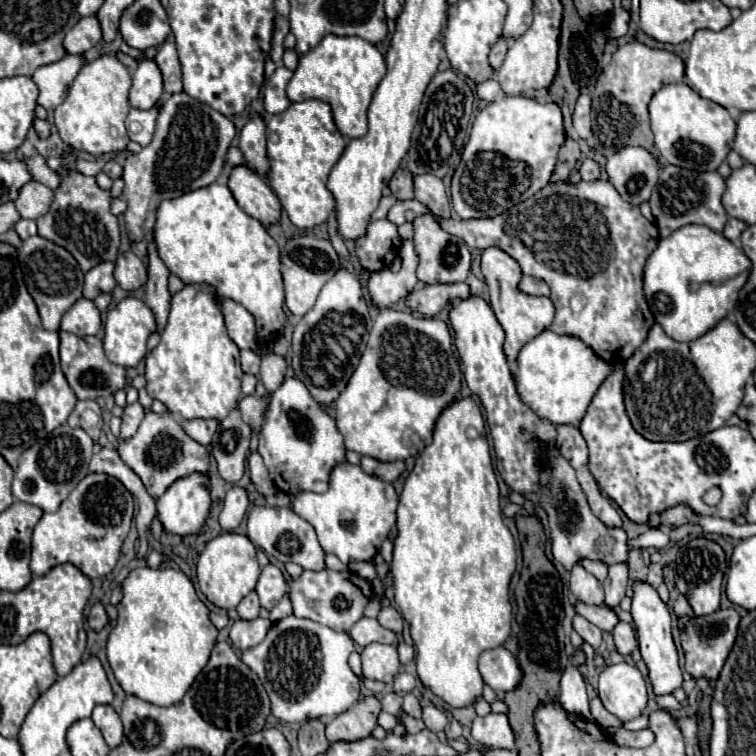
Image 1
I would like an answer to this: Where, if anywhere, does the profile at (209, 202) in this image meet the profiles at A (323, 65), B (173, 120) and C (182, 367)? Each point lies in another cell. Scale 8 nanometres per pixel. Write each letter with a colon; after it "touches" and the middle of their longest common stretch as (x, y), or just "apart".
A: apart
B: touches (178, 196)
C: touches (207, 286)

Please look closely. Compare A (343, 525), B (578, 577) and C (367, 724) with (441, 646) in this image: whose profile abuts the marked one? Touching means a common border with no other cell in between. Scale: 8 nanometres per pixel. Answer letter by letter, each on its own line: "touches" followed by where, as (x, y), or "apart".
A: touches (395, 513)
B: apart
C: apart

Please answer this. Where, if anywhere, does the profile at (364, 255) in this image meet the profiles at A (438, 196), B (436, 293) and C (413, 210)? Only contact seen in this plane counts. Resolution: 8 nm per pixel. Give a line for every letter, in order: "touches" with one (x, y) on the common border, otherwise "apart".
A: apart
B: apart
C: touches (392, 222)

